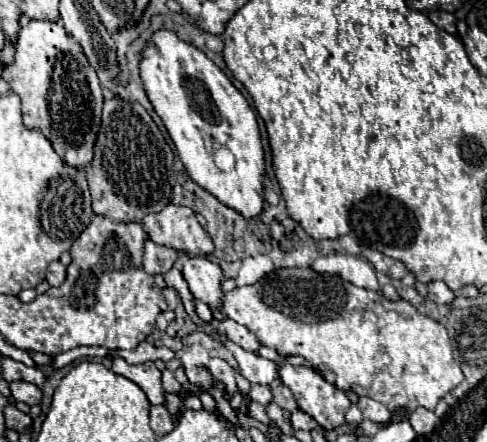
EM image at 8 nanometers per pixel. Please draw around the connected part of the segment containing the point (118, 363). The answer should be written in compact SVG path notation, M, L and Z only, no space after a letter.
M116 356L116 358L112 358L112 370L116 374L136 382L144 390L150 404L162 404L164 402L164 392L162 392L162 384L160 384L160 370L152 362L132 366L124 358Z

